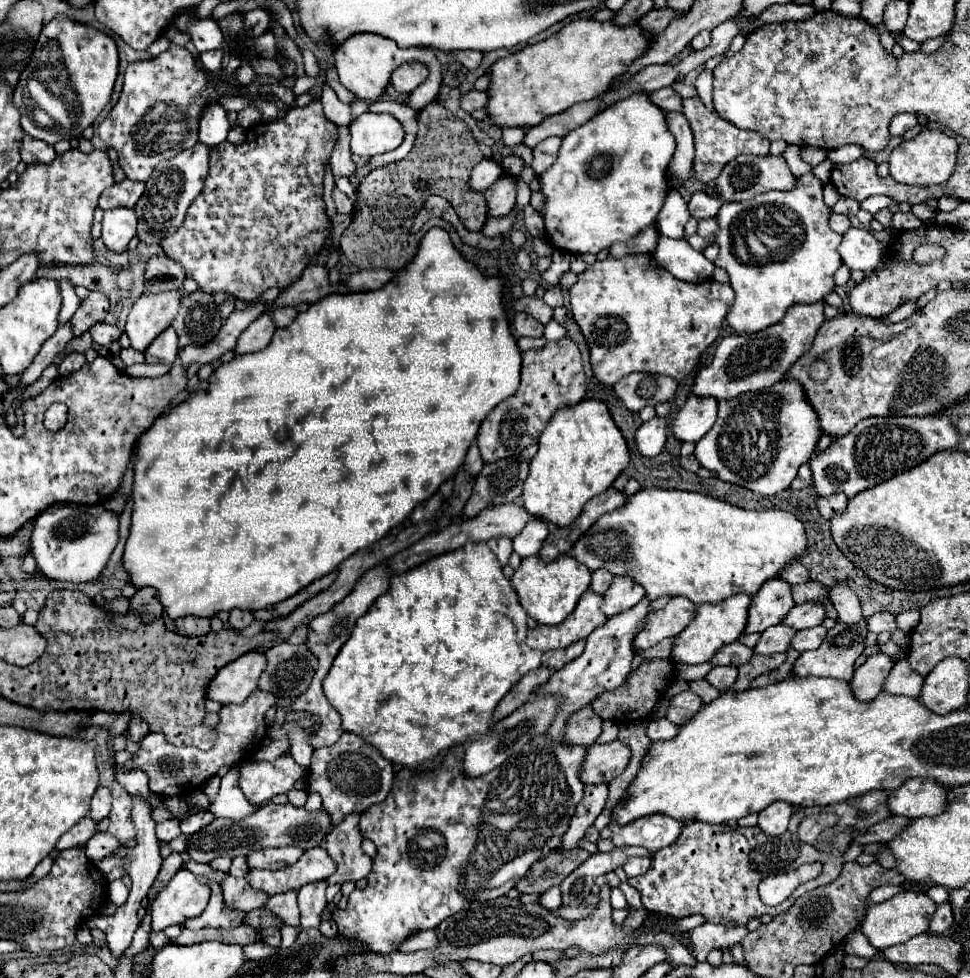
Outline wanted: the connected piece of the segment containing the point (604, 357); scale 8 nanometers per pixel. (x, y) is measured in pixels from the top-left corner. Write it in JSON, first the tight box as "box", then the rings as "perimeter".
{"box":[570,254,734,386],"perimeter":[[[646,254],[624,256],[620,260],[608,256],[602,262],[594,262],[582,274],[578,274],[578,282],[570,288],[572,316],[578,322],[586,344],[590,346],[594,376],[608,386],[632,372],[664,374],[676,382],[686,380],[696,368],[702,352],[718,338],[732,304],[734,290],[730,290],[730,286],[716,280],[706,280],[700,284],[680,282],[668,272],[658,270]]]}

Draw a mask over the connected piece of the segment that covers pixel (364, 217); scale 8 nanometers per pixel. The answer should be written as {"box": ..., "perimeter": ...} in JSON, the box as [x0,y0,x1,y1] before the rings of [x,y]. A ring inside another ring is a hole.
{"box":[340,102,486,270],"perimeter":[[[438,102],[422,108],[418,114],[418,136],[410,154],[402,162],[372,170],[356,188],[356,210],[350,226],[340,238],[344,256],[360,270],[402,270],[418,250],[420,238],[416,238],[418,234],[412,234],[410,228],[414,216],[420,212],[430,194],[448,196],[448,202],[454,206],[464,226],[468,230],[482,230],[486,200],[482,192],[472,190],[468,184],[472,168],[482,160],[484,156],[478,148],[478,142],[462,120],[458,120]],[[418,182],[424,182],[426,188],[420,190]]]}

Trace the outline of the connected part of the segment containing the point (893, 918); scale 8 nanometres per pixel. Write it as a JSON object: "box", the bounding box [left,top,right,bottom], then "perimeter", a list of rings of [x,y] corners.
{"box":[862,892,936,950],"perimeter":[[[900,892],[900,894],[892,896],[890,900],[874,904],[868,908],[866,918],[862,922],[862,932],[874,948],[886,950],[890,946],[908,942],[910,938],[926,932],[934,912],[936,912],[936,902],[928,894],[924,894],[924,892]]]}

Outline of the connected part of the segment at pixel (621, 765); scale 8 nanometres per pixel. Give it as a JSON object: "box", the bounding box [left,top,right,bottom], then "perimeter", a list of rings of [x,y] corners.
{"box":[582,740,630,784],"perimeter":[[[620,740],[610,744],[592,744],[586,750],[586,760],[582,768],[582,780],[586,784],[610,782],[620,776],[630,760],[630,748]]]}

